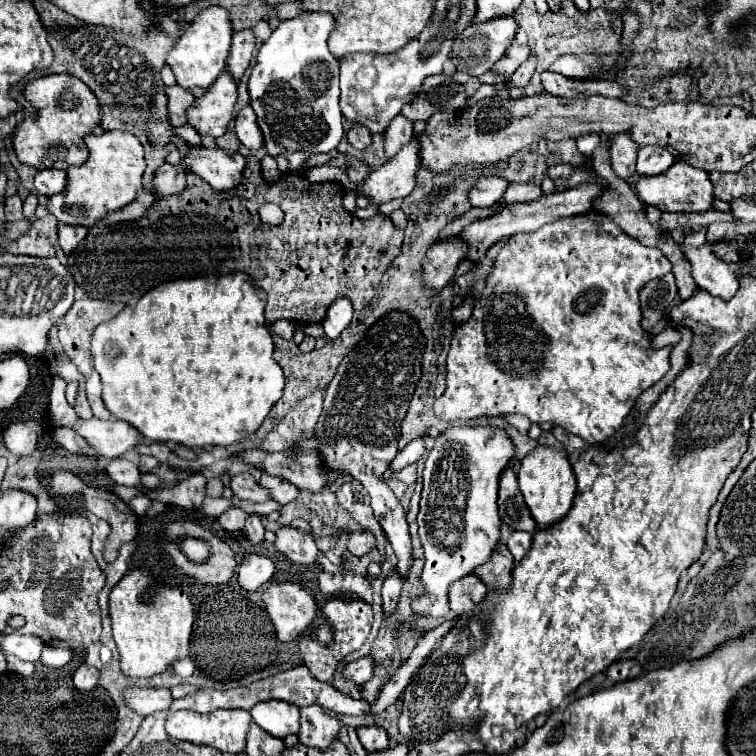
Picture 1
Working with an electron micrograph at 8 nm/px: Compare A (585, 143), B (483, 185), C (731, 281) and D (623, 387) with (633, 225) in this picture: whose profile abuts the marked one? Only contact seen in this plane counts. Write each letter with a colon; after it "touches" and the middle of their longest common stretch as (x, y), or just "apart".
A: touches (595, 150)
B: apart
C: touches (689, 265)
D: touches (635, 238)

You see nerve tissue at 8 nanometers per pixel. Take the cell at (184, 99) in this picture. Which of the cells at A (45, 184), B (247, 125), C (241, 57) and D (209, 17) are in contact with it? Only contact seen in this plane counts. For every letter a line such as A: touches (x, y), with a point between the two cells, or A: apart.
A: apart
B: apart
C: apart
D: touches (182, 87)

